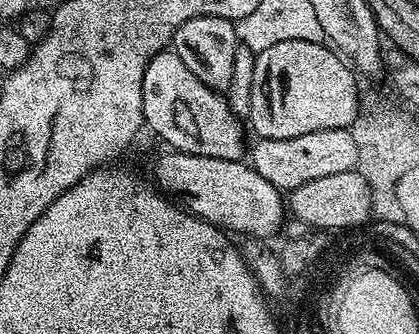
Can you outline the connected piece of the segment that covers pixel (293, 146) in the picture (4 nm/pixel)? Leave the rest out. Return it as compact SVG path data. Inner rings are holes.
M347 128L339 130L315 130L315 134L299 134L299 138L279 138L278 140L256 141L257 145L252 145L251 163L253 169L259 174L259 178L267 178L271 186L282 190L292 190L303 186L303 182L312 182L314 178L328 178L331 174L343 174L344 172L354 171L357 167L359 158L359 148L352 131Z

